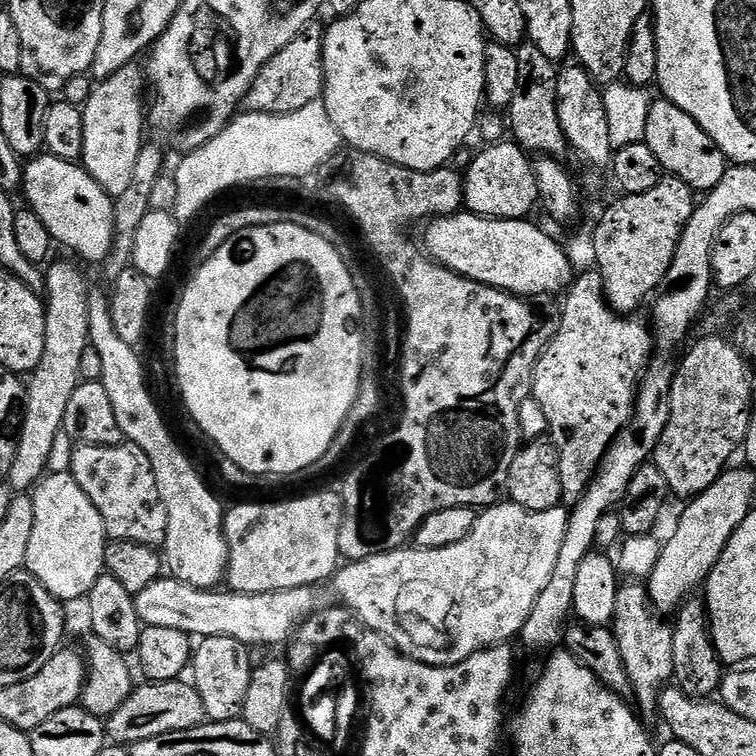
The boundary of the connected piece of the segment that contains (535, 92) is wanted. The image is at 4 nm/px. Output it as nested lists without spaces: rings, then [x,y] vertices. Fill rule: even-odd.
[[[525,42],[516,49],[518,58],[518,91],[514,94],[514,102],[506,110],[506,124],[510,129],[511,139],[519,144],[529,154],[543,154],[546,156],[563,157],[563,152],[569,151],[568,139],[562,130],[562,122],[558,122],[558,102],[556,101],[557,65],[538,46]]]

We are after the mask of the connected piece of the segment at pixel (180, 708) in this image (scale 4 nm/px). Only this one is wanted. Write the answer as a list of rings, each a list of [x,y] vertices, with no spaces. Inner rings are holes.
[[[183,679],[171,680],[165,684],[144,682],[118,706],[118,710],[107,717],[106,732],[115,743],[125,746],[149,740],[152,736],[169,736],[171,732],[185,732],[205,723],[202,694],[198,694],[195,684]]]

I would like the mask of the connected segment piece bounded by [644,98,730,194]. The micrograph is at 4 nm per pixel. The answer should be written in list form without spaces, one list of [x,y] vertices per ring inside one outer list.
[[[663,98],[653,99],[650,106],[650,118],[646,118],[644,143],[650,146],[650,150],[654,150],[667,175],[677,176],[696,194],[706,194],[714,190],[714,186],[722,182],[724,171],[730,167],[729,161],[724,159],[722,150],[718,150],[714,138],[710,138],[710,134],[706,134],[706,130],[702,130],[702,126],[698,126],[698,122],[690,118],[690,114],[686,114],[686,110]]]

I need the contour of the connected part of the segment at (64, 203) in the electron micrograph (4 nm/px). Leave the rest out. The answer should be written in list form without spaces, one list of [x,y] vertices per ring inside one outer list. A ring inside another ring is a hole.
[[[41,154],[35,158],[29,159],[27,163],[23,165],[23,169],[24,183],[22,185],[22,196],[25,196],[25,198],[28,199],[27,207],[31,210],[31,212],[38,214],[38,218],[42,218],[42,223],[46,225],[46,230],[50,230],[53,241],[55,241],[59,247],[61,244],[62,247],[69,248],[69,250],[72,252],[77,252],[77,254],[81,256],[81,258],[79,257],[81,261],[89,260],[89,262],[92,264],[101,263],[100,265],[103,265],[105,261],[111,257],[118,243],[118,229],[116,227],[116,206],[113,197],[108,196],[106,194],[106,190],[102,190],[102,186],[98,186],[98,182],[94,182],[92,175],[90,175],[90,173],[87,172],[83,166],[70,160],[63,160],[57,156]]]

